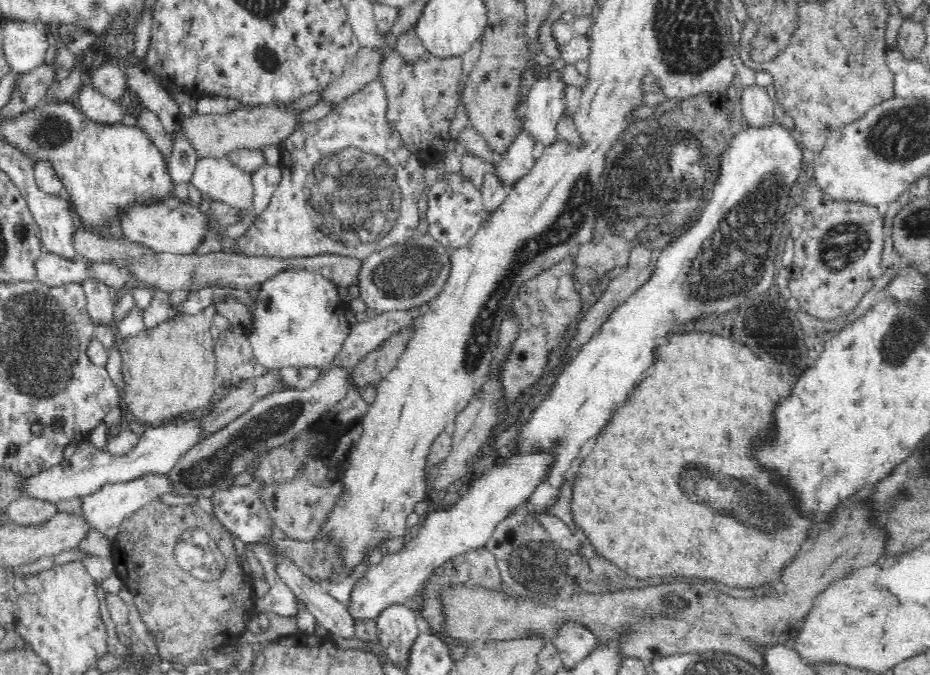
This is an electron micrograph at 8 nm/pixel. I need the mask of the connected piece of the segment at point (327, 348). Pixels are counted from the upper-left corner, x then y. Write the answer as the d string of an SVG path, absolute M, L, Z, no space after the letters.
M293 268L282 270L261 284L256 299L255 321L248 334L256 360L270 371L286 367L316 368L324 375L333 367L334 358L350 335L352 322L347 318L349 307L338 294L338 285L317 270Z

